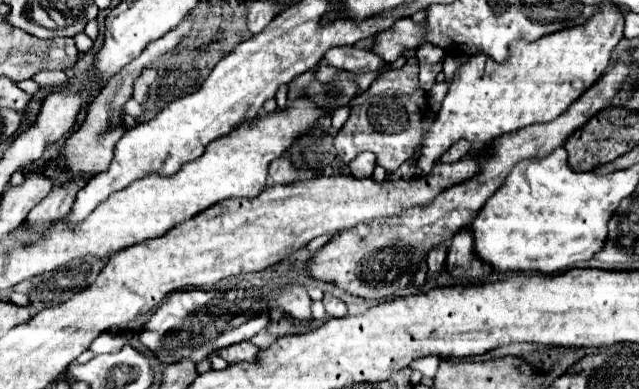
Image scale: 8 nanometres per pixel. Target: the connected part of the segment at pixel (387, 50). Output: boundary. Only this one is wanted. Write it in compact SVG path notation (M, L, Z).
M406 17L394 23L394 27L378 33L374 53L382 55L382 59L392 63L398 57L402 57L406 51L416 51L422 43L426 43L424 37L426 37L424 27Z

